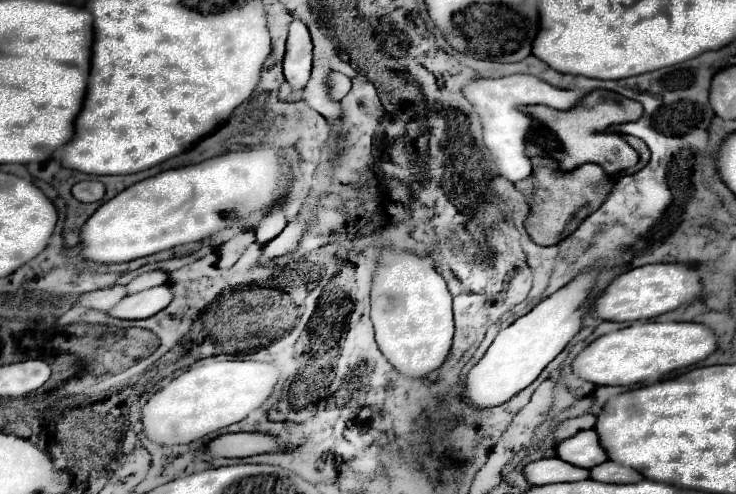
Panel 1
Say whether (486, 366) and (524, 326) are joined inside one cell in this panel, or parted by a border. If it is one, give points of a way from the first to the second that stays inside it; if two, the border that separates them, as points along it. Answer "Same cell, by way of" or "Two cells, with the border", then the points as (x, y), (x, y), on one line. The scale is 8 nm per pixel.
Same cell, by way of (510, 351)

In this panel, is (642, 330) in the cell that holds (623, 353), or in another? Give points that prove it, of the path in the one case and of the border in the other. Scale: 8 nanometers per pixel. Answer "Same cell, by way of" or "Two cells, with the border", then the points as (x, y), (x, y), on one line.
Same cell, by way of (630, 340)

